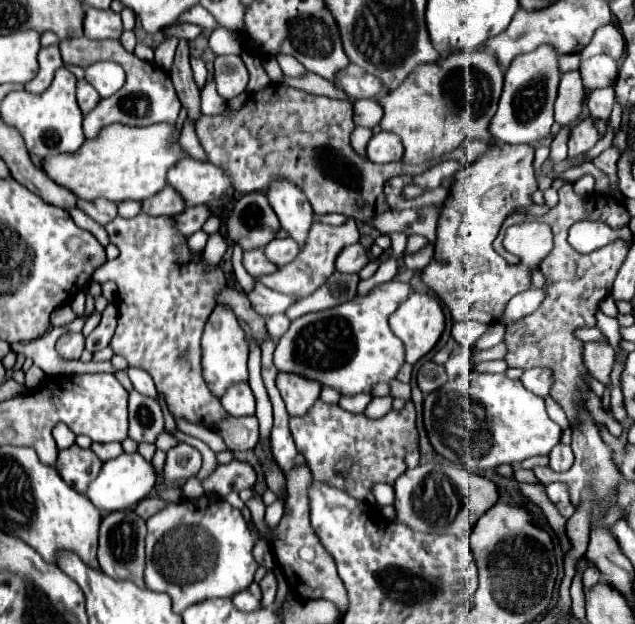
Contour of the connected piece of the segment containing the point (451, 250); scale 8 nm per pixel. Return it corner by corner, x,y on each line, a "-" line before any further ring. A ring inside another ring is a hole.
496,142
474,166
464,166
456,174
440,212
434,258
422,270
422,280
444,300
456,320
484,316
476,320
492,322
490,312
494,306
504,310
514,294
530,288
530,270
534,266
508,264
494,252
492,242
510,210
530,204
530,194
538,188
532,162
534,150
528,144
508,146

